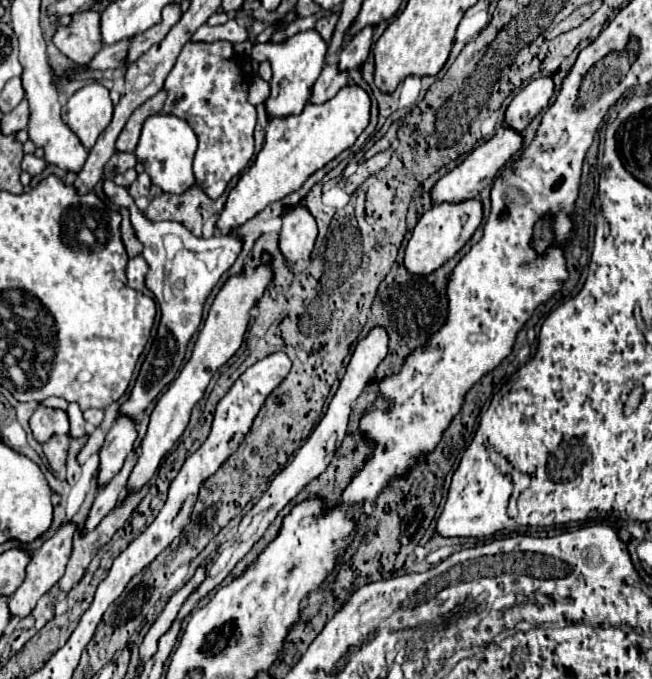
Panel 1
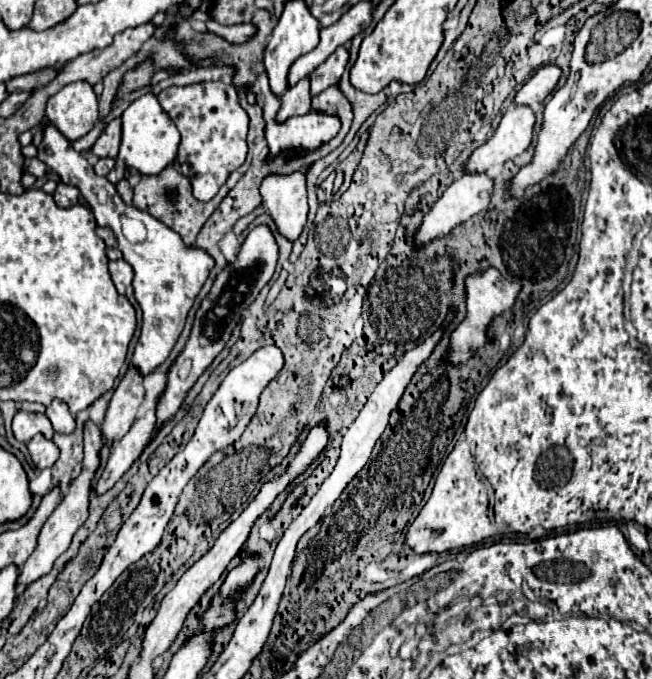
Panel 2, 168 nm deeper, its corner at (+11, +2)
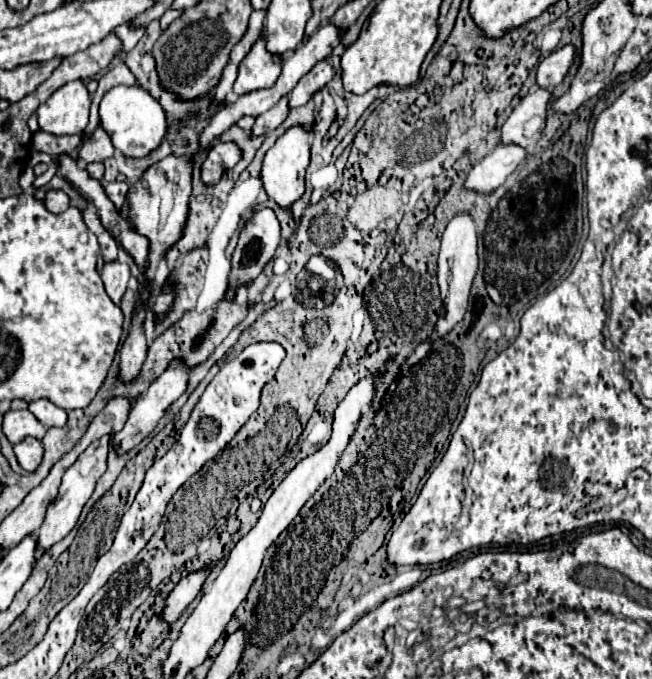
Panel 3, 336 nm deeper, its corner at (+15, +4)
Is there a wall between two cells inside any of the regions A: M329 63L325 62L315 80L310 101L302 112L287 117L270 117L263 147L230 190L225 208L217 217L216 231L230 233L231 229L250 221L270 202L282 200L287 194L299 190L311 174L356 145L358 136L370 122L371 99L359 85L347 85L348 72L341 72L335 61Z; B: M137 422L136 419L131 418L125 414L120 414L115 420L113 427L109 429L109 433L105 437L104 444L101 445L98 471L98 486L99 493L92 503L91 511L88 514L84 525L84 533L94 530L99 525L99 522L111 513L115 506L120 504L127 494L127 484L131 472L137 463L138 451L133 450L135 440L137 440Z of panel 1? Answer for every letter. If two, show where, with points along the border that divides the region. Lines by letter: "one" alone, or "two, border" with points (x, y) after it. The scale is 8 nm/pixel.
A: two, border (346, 85), (324, 102), (309, 102)
B: two, border (132, 449), (126, 455), (119, 471), (104, 486), (100, 487)

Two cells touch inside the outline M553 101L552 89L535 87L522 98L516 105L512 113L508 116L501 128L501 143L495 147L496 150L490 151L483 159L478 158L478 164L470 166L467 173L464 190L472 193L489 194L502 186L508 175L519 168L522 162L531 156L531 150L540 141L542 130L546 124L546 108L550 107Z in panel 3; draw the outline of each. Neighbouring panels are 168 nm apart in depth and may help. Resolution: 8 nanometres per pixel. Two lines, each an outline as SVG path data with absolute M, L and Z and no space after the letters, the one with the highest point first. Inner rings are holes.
M535 87L522 98L501 128L501 143L515 143L532 150L546 124L546 108L553 101L552 89Z
M499 143L495 149L483 159L478 158L476 166L470 166L464 190L480 194L493 192L531 156L531 150L515 143Z

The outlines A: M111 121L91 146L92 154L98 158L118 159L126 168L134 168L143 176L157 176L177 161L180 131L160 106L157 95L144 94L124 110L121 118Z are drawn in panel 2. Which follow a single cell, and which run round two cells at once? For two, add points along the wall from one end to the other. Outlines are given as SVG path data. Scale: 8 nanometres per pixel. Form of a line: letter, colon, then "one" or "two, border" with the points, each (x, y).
A: two, border (121, 118), (121, 140), (117, 158)

